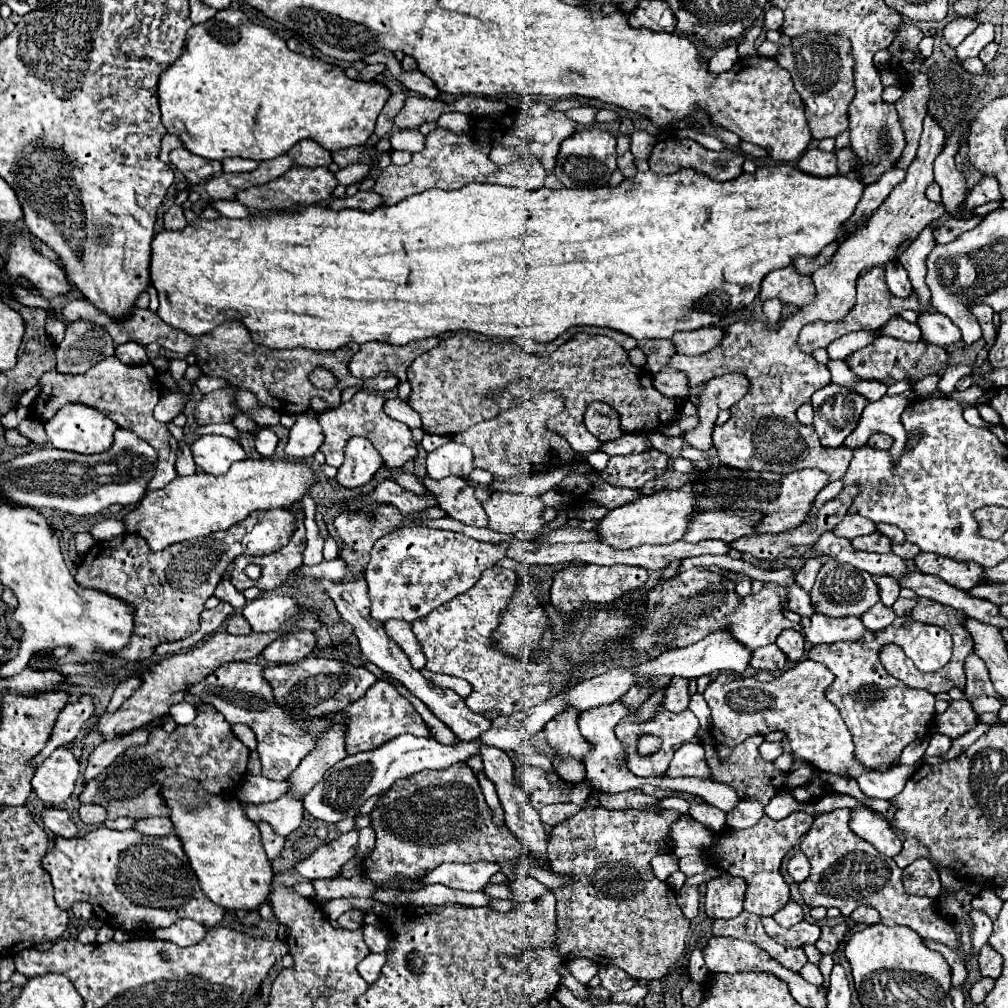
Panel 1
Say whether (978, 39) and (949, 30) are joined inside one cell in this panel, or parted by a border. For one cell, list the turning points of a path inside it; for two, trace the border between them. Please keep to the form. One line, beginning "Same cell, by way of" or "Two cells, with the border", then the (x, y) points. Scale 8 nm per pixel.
Two cells, with the border (955, 48), (958, 47), (958, 45), (968, 35), (970, 35), (970, 33), (979, 25), (979, 23)

